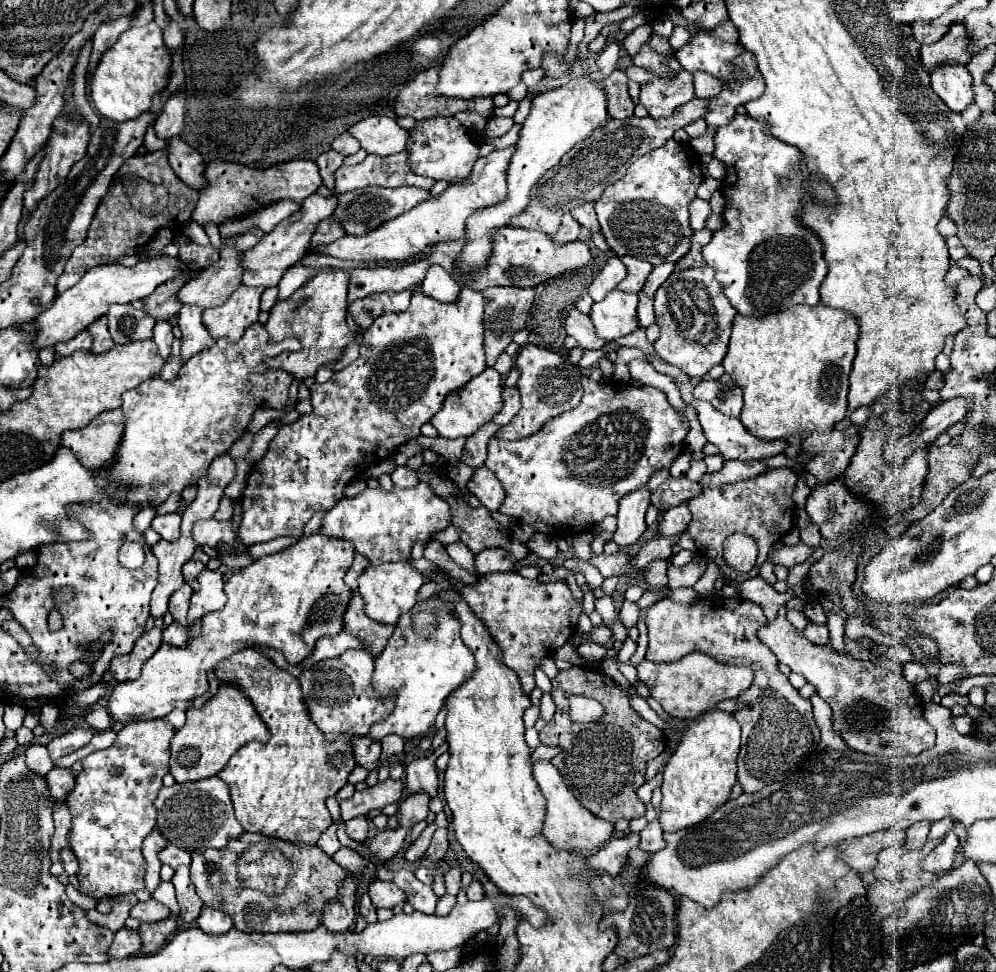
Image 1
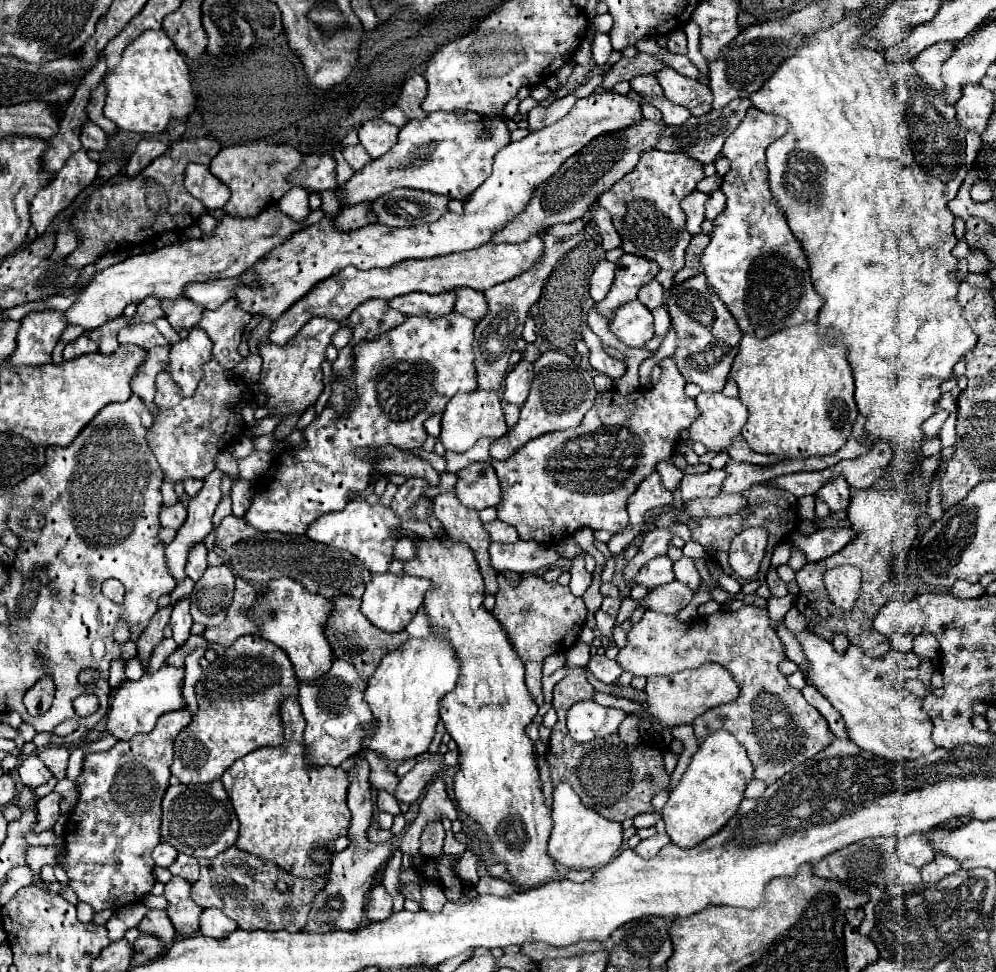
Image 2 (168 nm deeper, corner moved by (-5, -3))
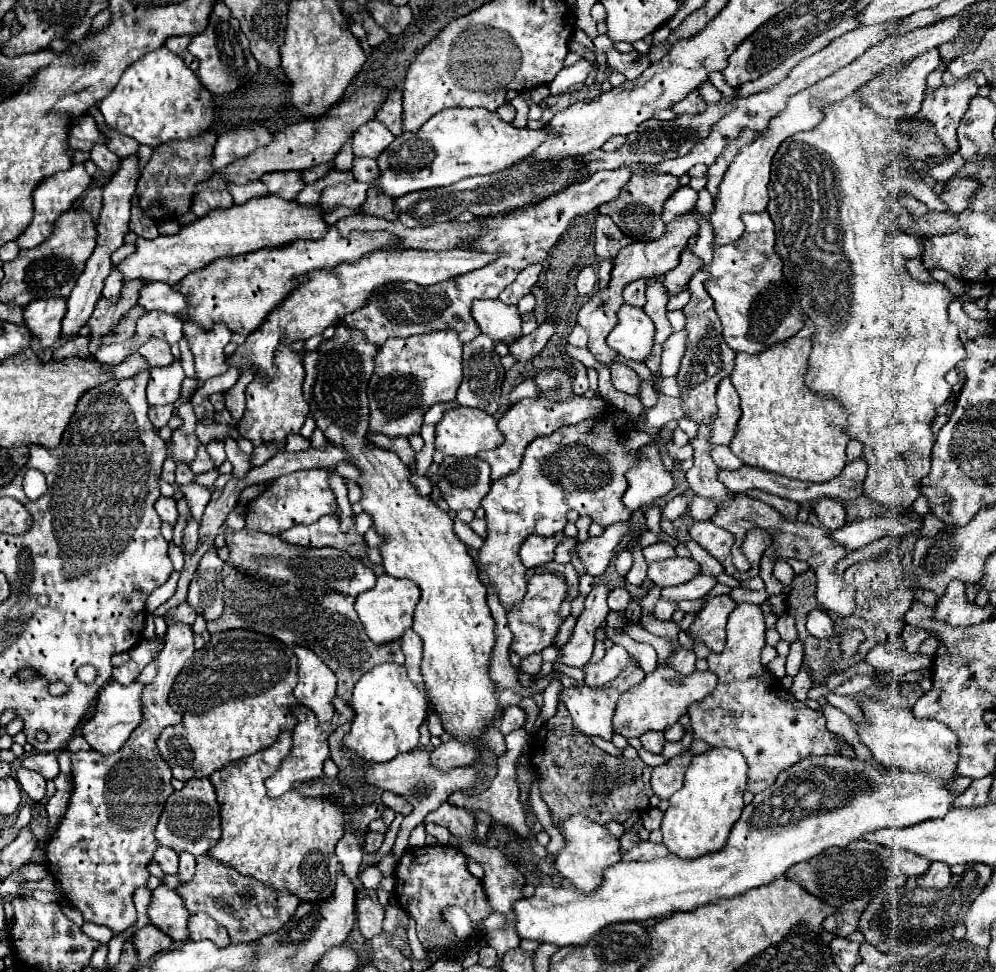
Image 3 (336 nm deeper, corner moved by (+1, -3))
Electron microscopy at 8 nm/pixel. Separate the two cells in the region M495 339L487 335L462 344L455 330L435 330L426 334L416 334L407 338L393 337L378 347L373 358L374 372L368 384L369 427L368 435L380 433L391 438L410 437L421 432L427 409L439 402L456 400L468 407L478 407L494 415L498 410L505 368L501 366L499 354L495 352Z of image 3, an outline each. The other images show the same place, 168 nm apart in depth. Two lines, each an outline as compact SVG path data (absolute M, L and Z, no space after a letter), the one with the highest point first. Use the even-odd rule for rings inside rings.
M435 330L407 338L388 338L382 347L378 347L373 362L374 372L368 384L368 435L380 433L395 438L419 434L424 424L425 411L439 402L456 400L458 388L463 381L462 343L455 330Z
M480 335L477 338L462 344L462 370L463 381L461 382L456 396L456 402L463 406L478 407L485 412L494 415L498 410L505 368L501 366L499 354L495 352L495 339L487 335Z

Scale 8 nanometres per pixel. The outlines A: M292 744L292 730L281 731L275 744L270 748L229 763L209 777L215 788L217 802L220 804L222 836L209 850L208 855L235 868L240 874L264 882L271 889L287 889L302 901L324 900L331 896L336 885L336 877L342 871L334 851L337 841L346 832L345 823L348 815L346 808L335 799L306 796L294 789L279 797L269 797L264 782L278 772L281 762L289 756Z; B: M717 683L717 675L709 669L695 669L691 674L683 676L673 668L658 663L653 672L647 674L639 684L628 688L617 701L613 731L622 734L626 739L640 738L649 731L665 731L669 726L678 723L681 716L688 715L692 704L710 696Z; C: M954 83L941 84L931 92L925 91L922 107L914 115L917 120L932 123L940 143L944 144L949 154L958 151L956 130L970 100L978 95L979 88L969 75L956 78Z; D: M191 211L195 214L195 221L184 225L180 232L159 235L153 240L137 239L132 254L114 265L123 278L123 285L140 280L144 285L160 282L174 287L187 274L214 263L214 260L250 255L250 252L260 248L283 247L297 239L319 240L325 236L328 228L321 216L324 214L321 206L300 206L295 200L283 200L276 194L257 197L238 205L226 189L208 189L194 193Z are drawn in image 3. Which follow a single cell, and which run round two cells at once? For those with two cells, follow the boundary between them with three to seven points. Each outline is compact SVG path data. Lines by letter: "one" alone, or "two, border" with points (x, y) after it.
A: one
B: one
C: one
D: two, border (233, 202), (229, 207), (212, 209), (196, 219)

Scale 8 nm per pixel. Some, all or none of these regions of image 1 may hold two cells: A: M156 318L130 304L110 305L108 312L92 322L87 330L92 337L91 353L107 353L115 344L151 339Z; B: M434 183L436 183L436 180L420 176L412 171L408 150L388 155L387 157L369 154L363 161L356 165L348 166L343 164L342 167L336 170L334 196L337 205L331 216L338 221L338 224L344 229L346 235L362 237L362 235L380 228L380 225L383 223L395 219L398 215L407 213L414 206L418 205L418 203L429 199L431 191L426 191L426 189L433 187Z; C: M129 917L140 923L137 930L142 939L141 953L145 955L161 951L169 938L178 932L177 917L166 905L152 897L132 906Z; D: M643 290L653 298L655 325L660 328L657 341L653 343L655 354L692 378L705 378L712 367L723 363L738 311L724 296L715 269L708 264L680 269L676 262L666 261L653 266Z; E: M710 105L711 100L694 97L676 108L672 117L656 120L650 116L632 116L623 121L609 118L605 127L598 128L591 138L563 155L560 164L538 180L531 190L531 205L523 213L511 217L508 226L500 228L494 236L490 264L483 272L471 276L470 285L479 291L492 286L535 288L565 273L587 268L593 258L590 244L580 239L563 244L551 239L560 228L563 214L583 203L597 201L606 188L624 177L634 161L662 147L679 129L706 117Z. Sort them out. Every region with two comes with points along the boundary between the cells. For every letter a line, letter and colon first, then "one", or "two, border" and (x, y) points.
A: two, border (105, 315), (109, 335), (115, 343)
B: two, border (425, 189), (416, 186), (392, 188), (369, 185), (353, 190), (335, 192)
C: two, border (170, 913), (161, 920), (153, 922), (144, 921), (140, 924)
D: two, border (675, 266), (667, 278), (655, 290), (653, 298)
E: two, border (509, 225), (536, 228), (550, 236)

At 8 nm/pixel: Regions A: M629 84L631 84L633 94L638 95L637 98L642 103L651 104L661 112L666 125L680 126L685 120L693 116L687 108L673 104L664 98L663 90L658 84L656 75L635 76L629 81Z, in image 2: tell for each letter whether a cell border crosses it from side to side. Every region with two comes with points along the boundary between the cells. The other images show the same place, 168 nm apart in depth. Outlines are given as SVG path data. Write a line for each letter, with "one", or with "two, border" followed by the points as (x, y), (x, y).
A: two, border (637, 94), (643, 93), (645, 95), (663, 97)

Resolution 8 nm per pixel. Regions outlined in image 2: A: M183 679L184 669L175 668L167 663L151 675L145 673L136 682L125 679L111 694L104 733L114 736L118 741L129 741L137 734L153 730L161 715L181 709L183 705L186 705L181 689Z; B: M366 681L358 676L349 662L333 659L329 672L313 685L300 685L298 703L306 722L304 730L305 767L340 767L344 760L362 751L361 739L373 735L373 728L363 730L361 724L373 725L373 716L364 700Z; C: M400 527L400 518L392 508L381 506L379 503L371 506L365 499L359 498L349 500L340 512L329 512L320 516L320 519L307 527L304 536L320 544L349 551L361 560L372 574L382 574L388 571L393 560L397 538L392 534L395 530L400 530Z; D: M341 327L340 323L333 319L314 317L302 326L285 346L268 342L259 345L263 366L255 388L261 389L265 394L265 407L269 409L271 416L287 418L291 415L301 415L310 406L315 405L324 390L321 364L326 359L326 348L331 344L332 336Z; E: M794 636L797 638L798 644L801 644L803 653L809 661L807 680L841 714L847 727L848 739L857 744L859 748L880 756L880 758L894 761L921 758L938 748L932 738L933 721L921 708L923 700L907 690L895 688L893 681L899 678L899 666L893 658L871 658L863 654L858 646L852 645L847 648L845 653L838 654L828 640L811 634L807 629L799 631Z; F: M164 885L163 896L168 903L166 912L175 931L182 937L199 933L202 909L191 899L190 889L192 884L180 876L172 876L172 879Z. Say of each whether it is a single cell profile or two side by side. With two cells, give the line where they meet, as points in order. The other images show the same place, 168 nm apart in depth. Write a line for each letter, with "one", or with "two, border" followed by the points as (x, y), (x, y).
A: one
B: one
C: one
D: one
E: one
F: one

